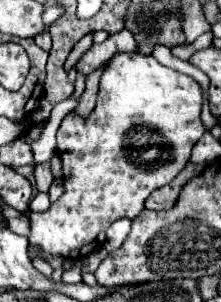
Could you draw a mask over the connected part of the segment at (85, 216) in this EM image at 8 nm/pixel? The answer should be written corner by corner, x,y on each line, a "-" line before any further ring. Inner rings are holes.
135,52
113,56
103,72
95,110
87,118
67,114
59,126
57,152
63,162
65,192
47,212
27,214
31,220
29,242
41,246
47,254
69,260
83,258
91,254
95,246
105,244
105,232
115,220
133,220
139,216
147,196
169,184
185,168
191,158
191,148
205,134
201,106
203,90
191,76
163,66
153,56
137,56

